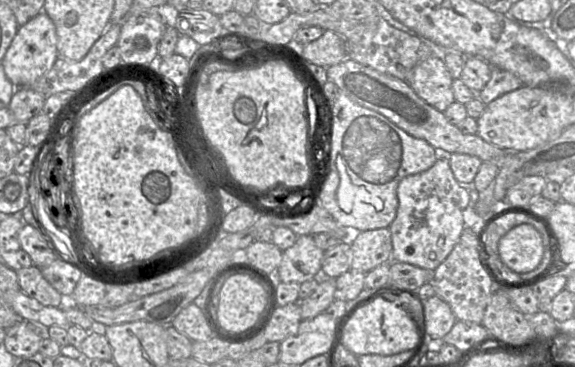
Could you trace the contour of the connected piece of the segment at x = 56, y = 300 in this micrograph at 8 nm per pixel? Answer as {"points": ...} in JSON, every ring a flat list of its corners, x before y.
{"points":[[35,265,16,271,20,290,45,306,63,307,67,299,44,278]]}

